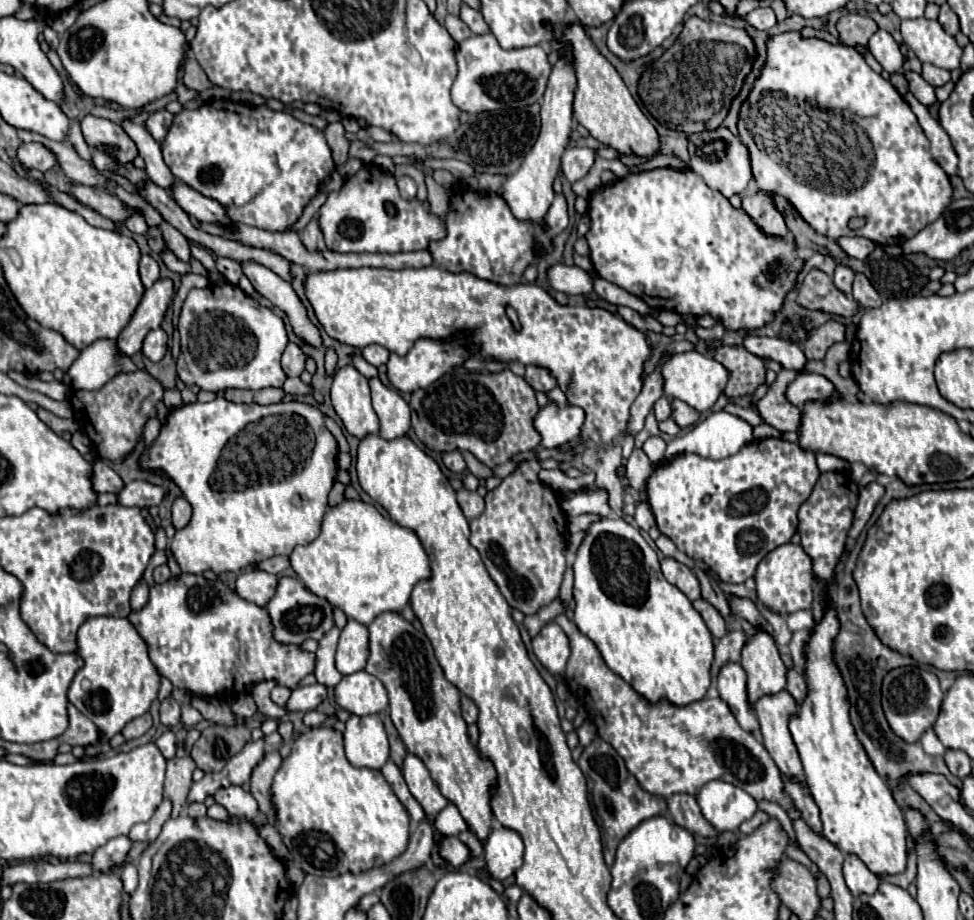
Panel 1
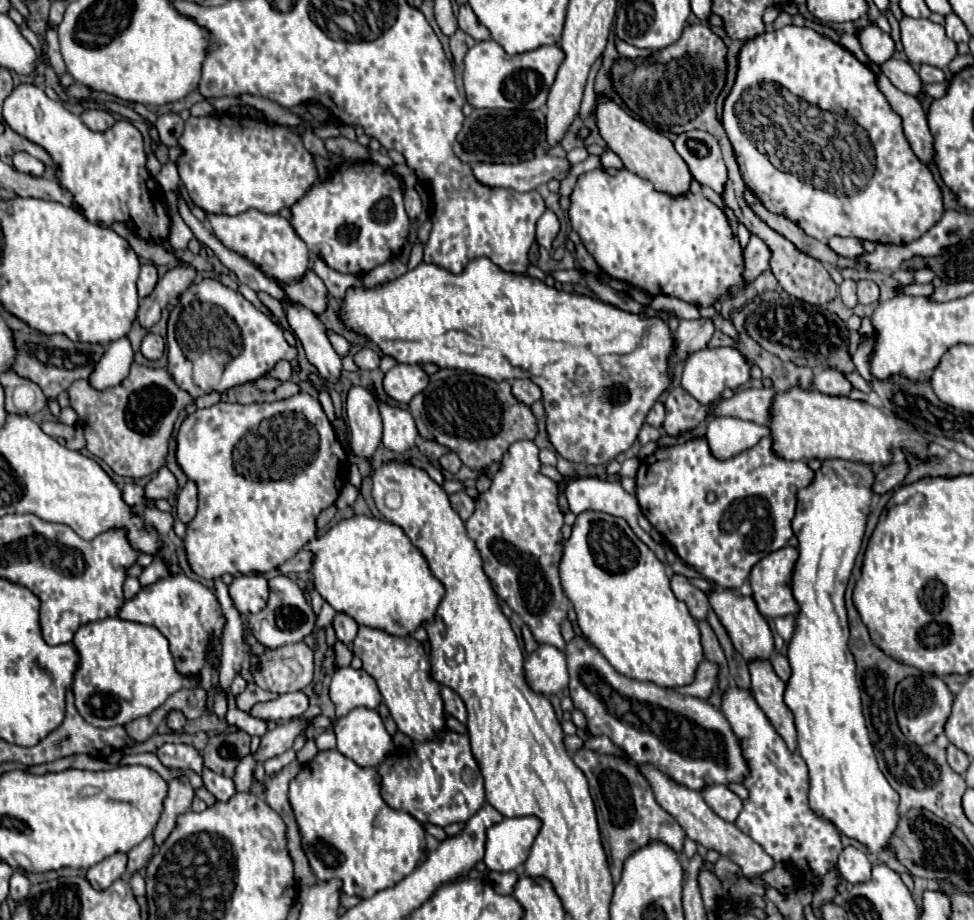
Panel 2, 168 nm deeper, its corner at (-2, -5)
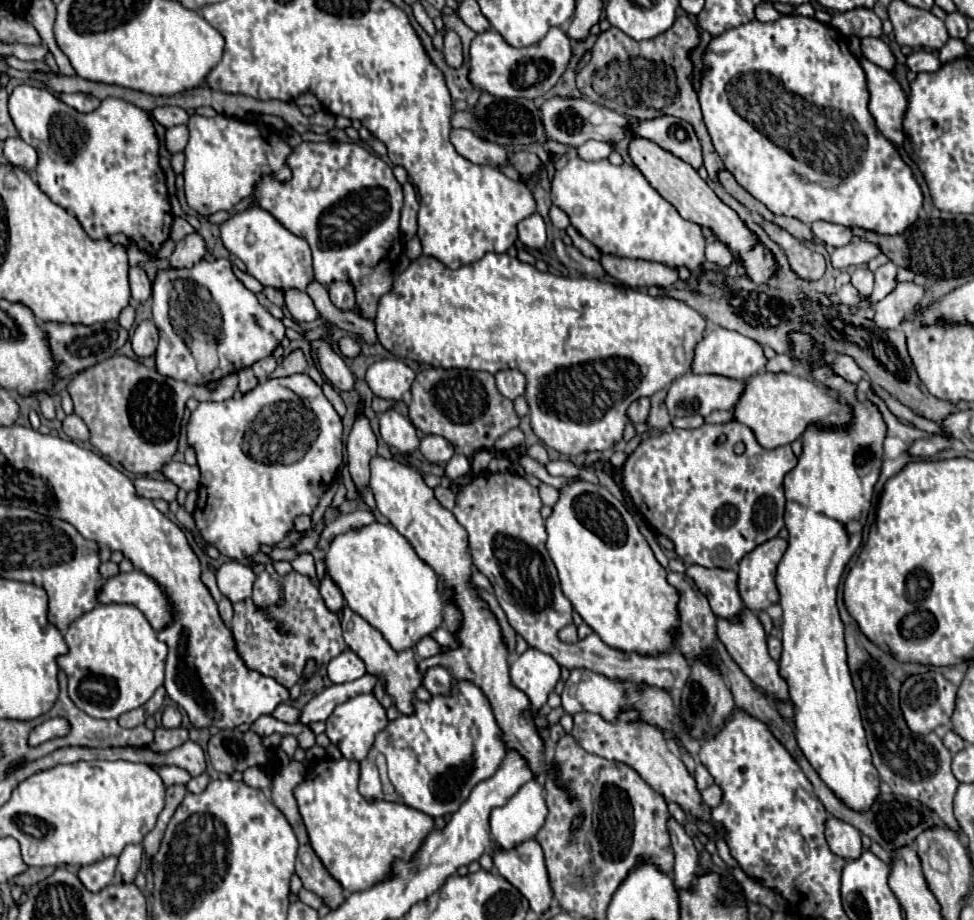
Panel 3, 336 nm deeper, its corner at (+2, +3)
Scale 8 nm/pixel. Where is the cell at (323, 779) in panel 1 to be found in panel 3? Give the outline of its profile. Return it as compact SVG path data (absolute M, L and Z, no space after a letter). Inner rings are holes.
M322 760L314 764L294 796L314 852L348 894L384 882L394 860L410 860L434 830L434 818L396 802L366 802L358 792L358 762Z

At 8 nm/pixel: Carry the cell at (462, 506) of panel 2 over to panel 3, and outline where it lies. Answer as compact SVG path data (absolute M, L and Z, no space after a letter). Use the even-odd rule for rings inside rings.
M436 486L436 488L434 488L434 496L436 496L436 500L440 502L440 506L444 506L446 510L452 510L452 504L456 502L456 494L454 494L450 488Z

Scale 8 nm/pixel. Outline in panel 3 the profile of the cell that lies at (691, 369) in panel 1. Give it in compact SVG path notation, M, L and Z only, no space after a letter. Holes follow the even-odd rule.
M716 326L696 346L692 372L712 372L712 374L720 374L726 378L734 378L734 380L744 380L748 376L762 372L766 368L766 364L768 364L768 360L762 352L762 346L756 340L752 340L740 332Z

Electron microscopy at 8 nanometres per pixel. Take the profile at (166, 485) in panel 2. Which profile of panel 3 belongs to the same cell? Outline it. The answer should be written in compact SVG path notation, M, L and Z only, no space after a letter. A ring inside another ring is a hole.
M168 462L164 466L164 474L168 480L172 480L178 488L192 492L200 484L200 468L188 466L186 462Z

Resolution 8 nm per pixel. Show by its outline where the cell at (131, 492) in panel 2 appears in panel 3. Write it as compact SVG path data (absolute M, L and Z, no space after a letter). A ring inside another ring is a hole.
M138 476L134 486L136 486L136 492L144 498L164 498L166 502L172 502L176 500L176 494L178 494L176 484L168 480L154 480L148 476Z

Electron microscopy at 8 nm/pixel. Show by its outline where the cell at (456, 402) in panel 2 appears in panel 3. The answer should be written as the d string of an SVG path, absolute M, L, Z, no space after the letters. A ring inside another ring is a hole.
M422 370L412 384L408 416L422 434L444 436L454 444L456 454L472 458L478 450L492 450L494 442L520 424L512 402L496 392L494 376L474 370Z

